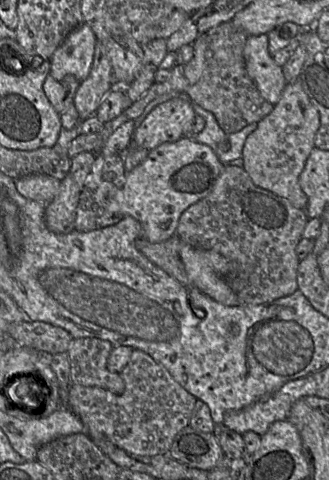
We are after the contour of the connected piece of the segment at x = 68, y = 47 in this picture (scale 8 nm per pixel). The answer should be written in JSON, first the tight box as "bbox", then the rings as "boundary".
{"bbox":[49,24,96,82],"boundary":[[[80,24],[72,30],[49,59],[50,74],[57,80],[73,75],[80,82],[90,73],[96,36],[89,25]]]}

